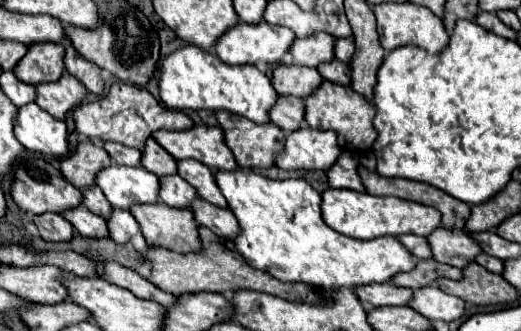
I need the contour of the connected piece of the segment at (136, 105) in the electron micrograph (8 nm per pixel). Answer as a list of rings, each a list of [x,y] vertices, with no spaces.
[[[114,82],[100,100],[80,104],[72,112],[76,130],[84,136],[96,136],[100,140],[112,140],[122,142],[130,148],[142,150],[148,136],[152,136],[154,130],[186,130],[192,128],[192,120],[178,110],[168,110],[162,104],[154,100],[154,96],[140,86],[126,84],[126,82]]]

